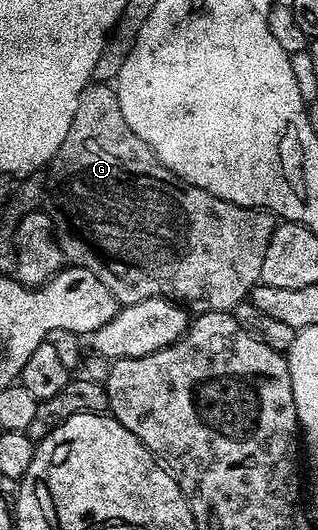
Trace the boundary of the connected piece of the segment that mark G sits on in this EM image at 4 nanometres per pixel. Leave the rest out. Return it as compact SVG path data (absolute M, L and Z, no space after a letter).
M83 96L82 102L76 107L72 127L68 127L68 135L64 135L64 143L60 143L60 151L48 166L44 212L50 217L50 222L54 224L56 239L62 248L63 258L67 262L96 271L99 282L105 288L107 285L114 292L115 299L122 305L131 305L143 297L157 295L173 299L175 302L177 302L176 300L187 301L190 304L191 314L194 315L233 311L238 304L245 302L251 296L249 293L261 279L261 267L272 238L271 231L266 230L266 220L268 220L266 210L245 209L236 203L228 203L228 199L220 199L200 187L192 187L192 183L188 183L172 171L168 171L168 167L164 167L164 163L160 163L160 159L152 151L152 147L148 147L148 143L144 143L144 139L140 139L140 135L130 132L128 123L124 123L124 111L120 111L117 96L90 96Z

